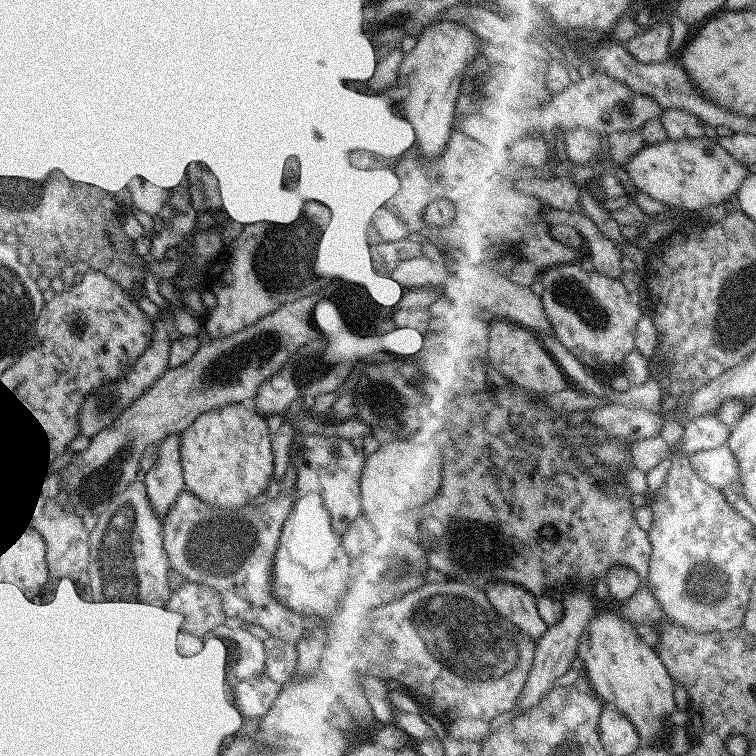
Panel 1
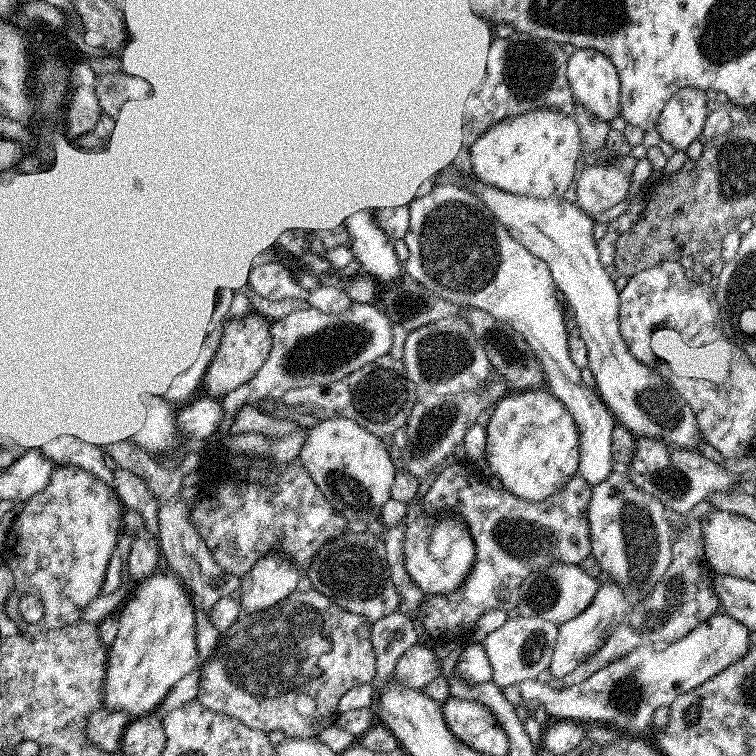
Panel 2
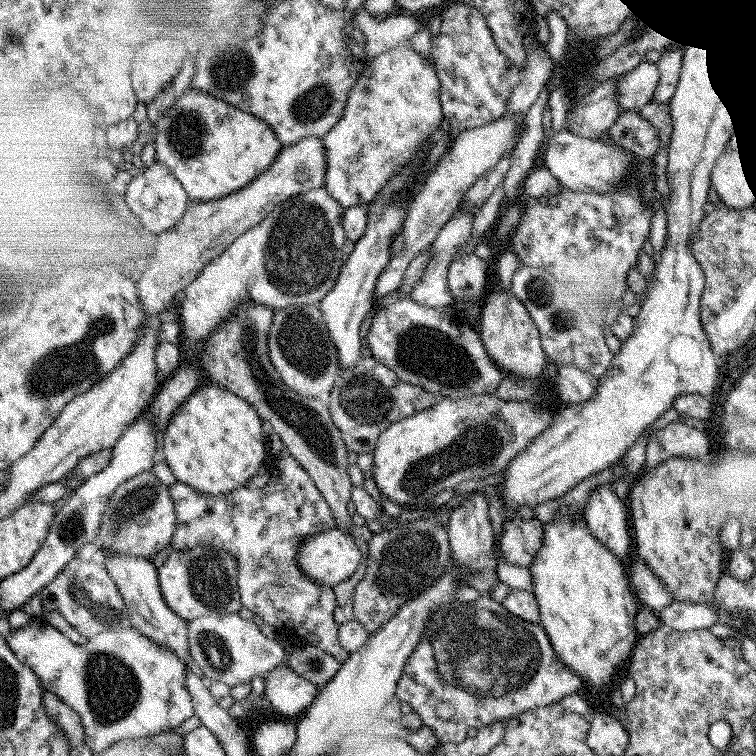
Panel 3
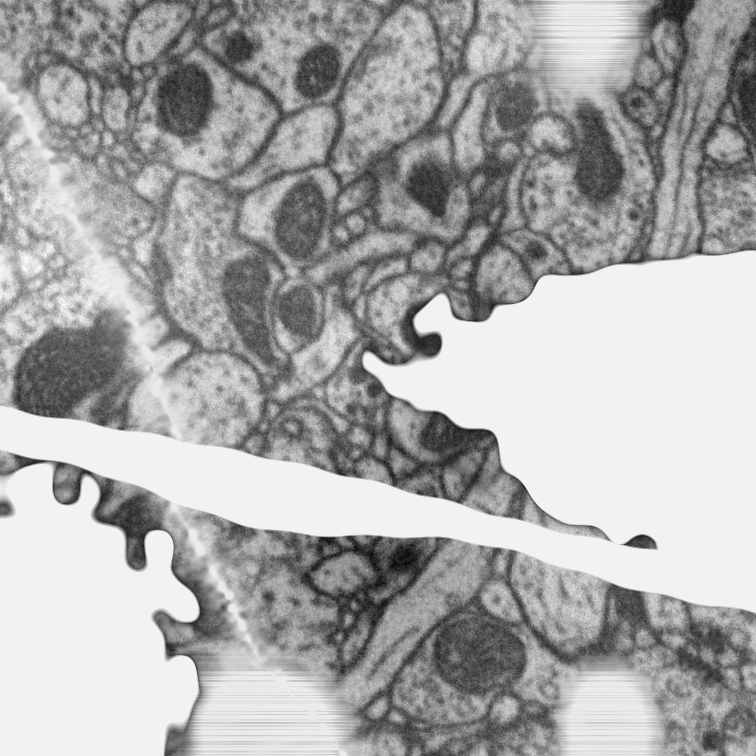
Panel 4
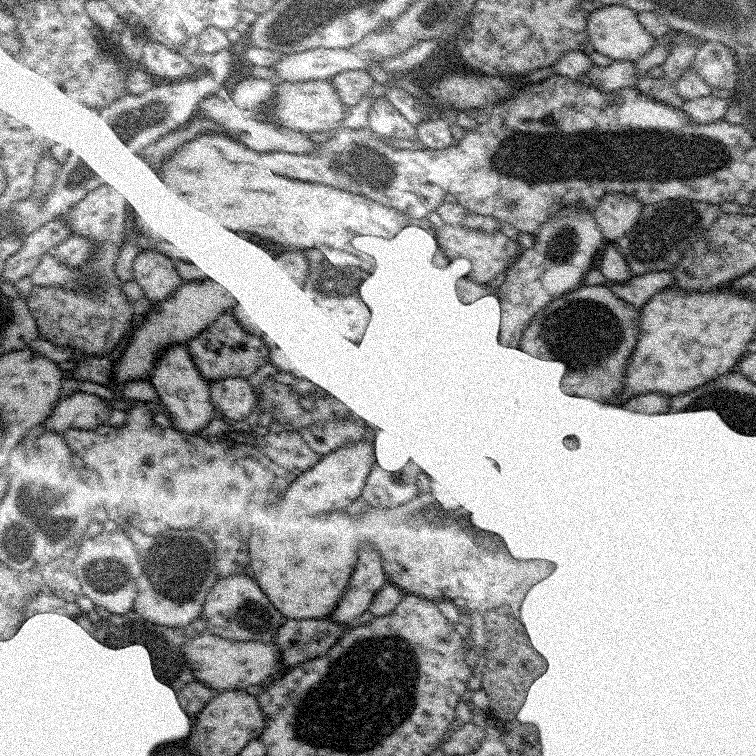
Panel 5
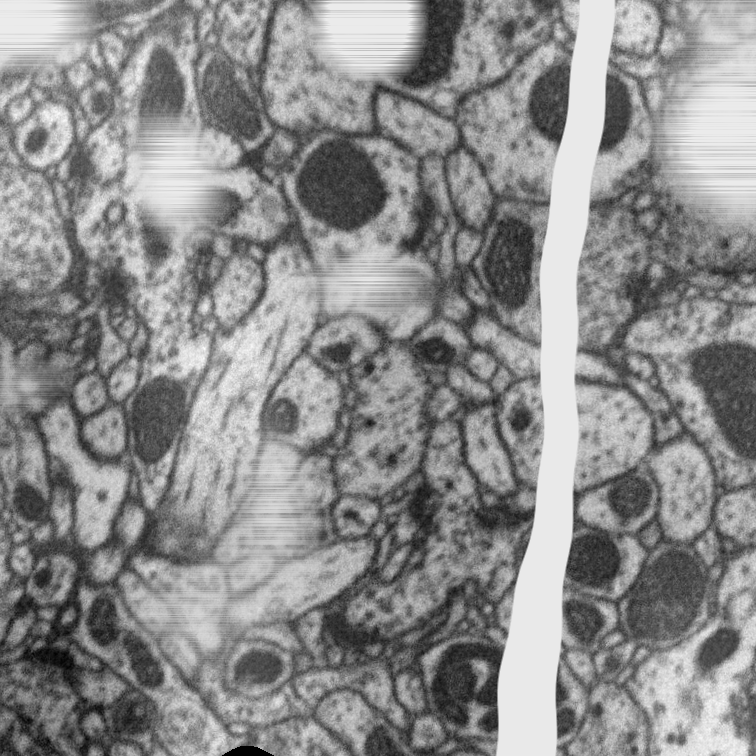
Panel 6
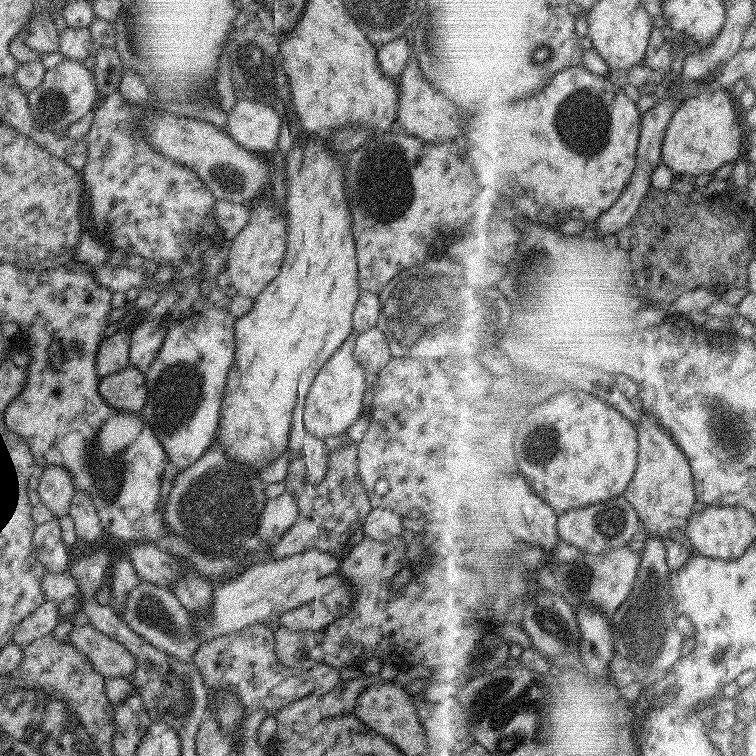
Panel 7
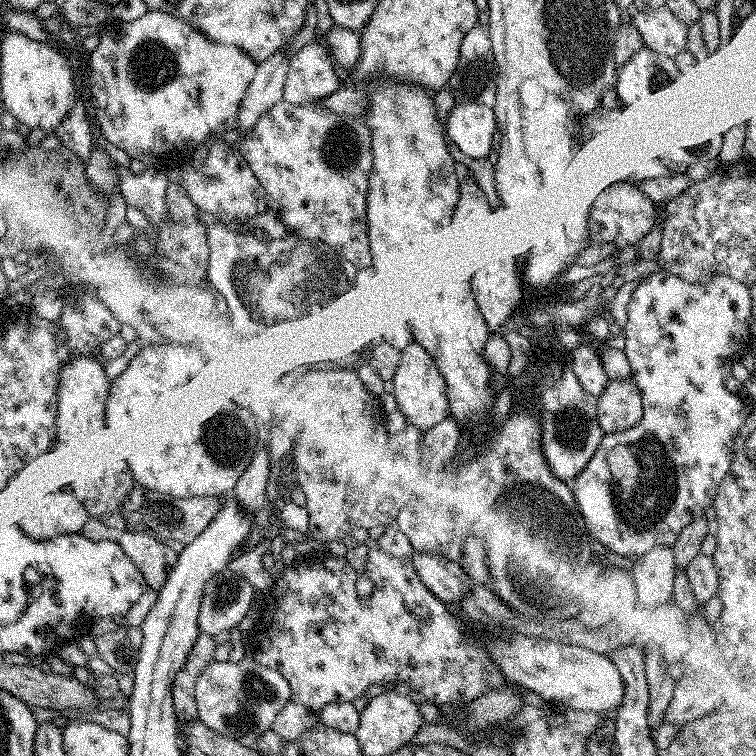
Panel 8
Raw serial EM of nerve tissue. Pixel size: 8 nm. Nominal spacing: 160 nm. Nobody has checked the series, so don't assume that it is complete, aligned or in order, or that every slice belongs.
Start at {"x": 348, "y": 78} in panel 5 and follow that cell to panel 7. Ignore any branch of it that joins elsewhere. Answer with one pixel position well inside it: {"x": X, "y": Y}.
{"x": 112, "y": 355}

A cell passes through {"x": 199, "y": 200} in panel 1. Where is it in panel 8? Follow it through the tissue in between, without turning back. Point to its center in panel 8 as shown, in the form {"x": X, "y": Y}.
{"x": 159, "y": 88}

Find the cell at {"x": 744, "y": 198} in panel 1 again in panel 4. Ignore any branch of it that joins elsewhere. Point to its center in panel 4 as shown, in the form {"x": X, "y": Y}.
{"x": 728, "y": 147}

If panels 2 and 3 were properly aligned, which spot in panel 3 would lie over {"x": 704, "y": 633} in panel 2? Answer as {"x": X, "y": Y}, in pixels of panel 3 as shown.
{"x": 51, "y": 633}

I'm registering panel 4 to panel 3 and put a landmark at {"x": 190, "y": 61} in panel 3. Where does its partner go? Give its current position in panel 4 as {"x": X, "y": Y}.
{"x": 190, "y": 39}

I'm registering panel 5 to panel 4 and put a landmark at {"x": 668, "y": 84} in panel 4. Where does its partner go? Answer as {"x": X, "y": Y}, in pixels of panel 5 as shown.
{"x": 674, "y": 70}

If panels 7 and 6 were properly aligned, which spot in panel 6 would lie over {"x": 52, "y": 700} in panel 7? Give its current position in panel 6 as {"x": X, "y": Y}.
{"x": 20, "y": 723}

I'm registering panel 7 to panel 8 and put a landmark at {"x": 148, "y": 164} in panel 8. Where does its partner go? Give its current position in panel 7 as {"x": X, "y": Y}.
{"x": 588, "y": 215}

